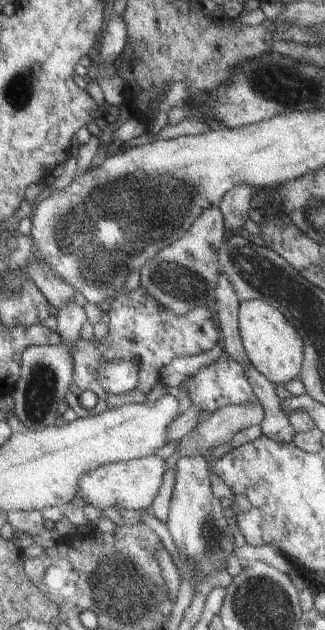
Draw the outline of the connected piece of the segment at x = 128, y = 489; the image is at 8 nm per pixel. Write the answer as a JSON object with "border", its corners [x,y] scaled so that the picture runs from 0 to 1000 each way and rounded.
{"border":[[[480,721],[345,733],[258,752],[240,768],[240,787],[262,800],[286,802],[314,811],[351,802],[394,810],[449,810],[489,781],[508,748],[508,730]]]}

